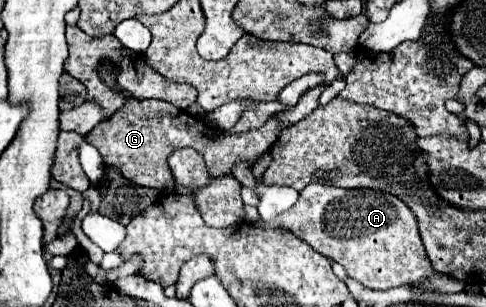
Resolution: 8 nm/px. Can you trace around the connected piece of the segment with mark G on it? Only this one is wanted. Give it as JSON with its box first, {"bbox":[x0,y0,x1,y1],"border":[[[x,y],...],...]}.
{"bbox":[85,97,283,191],"border":[[[129,97],[127,103],[113,117],[97,125],[85,139],[87,143],[99,149],[105,165],[119,167],[123,177],[127,177],[129,181],[159,191],[165,189],[171,191],[175,189],[175,179],[167,165],[167,159],[173,151],[191,147],[203,155],[211,177],[225,177],[231,175],[233,167],[241,161],[255,165],[257,159],[265,151],[269,151],[271,145],[279,139],[281,131],[283,127],[277,115],[269,117],[263,127],[249,129],[247,133],[223,133],[221,129],[211,129],[209,125],[205,125],[203,119],[193,117],[183,109],[177,109],[167,101],[159,99],[137,101]]]}

